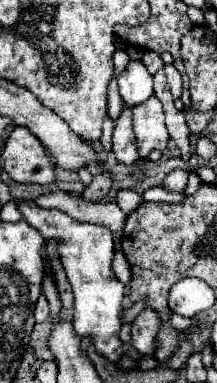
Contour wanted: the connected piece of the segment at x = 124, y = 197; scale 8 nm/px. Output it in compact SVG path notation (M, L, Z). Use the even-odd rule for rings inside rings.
M123 188L117 192L117 204L125 214L131 214L141 202L143 202L143 196L131 188Z

